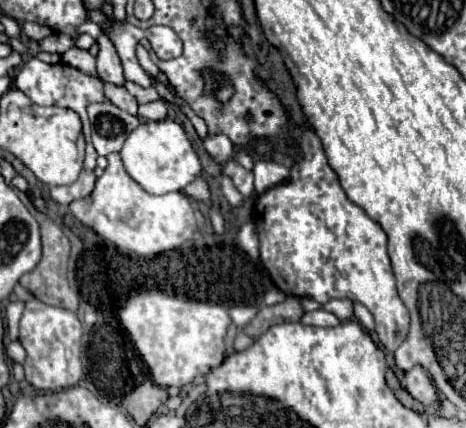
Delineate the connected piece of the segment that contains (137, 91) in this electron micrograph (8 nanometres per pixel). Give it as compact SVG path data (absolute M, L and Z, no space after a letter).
M126 82L126 89L136 98L138 104L145 104L160 98L154 86L145 89L134 82Z

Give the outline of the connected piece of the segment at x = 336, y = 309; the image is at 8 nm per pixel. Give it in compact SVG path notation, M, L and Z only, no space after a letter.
M348 298L330 300L328 304L324 304L324 310L336 314L340 320L352 320L354 318L354 302Z

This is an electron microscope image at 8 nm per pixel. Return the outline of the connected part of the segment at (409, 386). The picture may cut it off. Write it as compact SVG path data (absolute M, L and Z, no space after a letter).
M414 366L412 370L408 370L406 374L402 374L400 378L402 388L418 402L422 402L426 408L436 408L440 410L438 404L438 390L432 384L430 374L422 368L422 366Z

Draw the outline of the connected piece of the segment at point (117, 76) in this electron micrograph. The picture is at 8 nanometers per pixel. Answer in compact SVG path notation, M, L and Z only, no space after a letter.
M102 34L98 38L98 44L100 44L100 52L96 58L96 70L98 70L100 80L116 84L116 86L124 86L126 78L122 74L122 64L114 50L114 44L110 42L110 38L106 34Z

